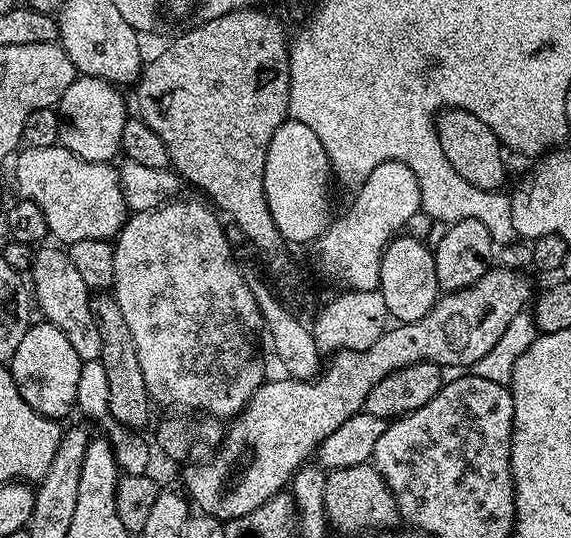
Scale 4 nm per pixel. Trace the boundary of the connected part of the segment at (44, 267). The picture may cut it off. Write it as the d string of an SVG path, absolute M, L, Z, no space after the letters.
M38 248L33 254L33 267L31 278L33 277L33 293L37 296L37 305L41 308L41 313L48 324L59 327L63 335L67 335L67 340L71 342L71 347L75 347L75 355L79 355L82 363L100 362L101 360L101 340L99 339L99 327L95 327L95 315L91 315L91 303L89 302L91 291L87 283L83 283L83 275L79 275L75 263L71 263L68 252L61 249L41 249Z

